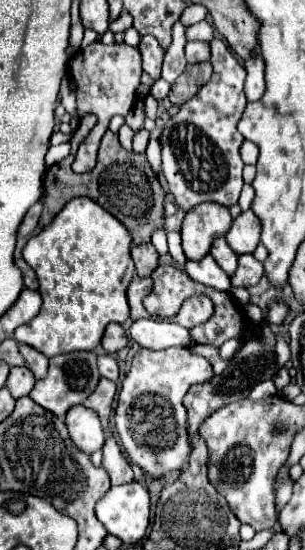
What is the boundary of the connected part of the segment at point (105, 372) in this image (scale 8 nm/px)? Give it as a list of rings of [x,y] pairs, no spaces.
[[[100,355],[98,369],[100,369],[102,377],[106,377],[110,381],[118,381],[118,361],[112,355]]]

